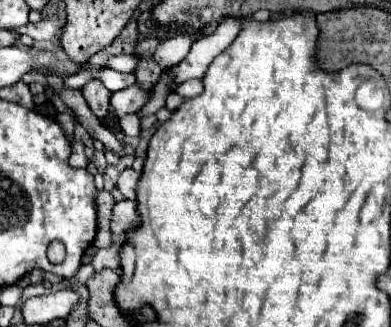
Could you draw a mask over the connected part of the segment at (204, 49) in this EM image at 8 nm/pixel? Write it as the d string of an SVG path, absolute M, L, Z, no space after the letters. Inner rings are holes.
M229 17L224 19L213 33L195 41L189 55L177 67L173 67L171 89L175 91L175 87L181 85L183 81L189 81L195 77L201 79L207 73L211 61L235 41L239 29L241 29L241 21Z

